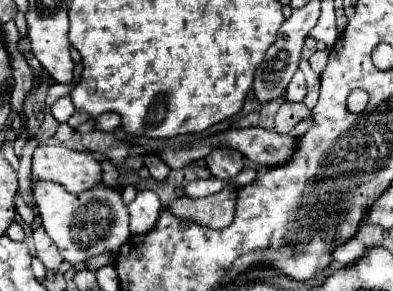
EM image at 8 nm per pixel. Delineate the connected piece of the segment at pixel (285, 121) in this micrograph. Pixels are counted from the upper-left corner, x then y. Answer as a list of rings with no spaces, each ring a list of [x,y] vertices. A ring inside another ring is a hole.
[[[284,102],[276,114],[276,132],[288,134],[300,120],[308,116],[308,108],[302,102]]]

